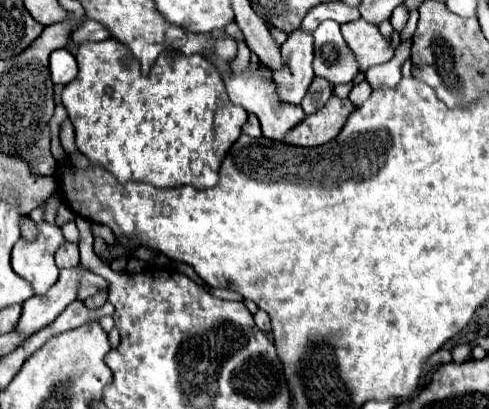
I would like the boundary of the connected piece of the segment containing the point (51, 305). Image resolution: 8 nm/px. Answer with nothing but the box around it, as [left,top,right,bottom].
[16,268,80,338]

